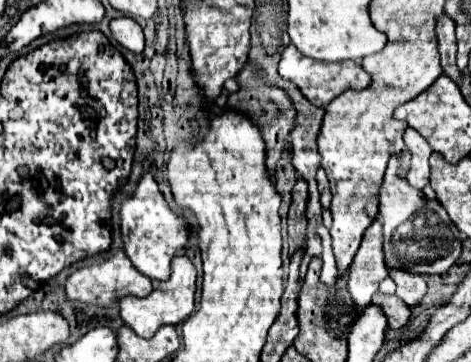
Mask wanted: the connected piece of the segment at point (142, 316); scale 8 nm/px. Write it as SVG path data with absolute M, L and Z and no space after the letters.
M186 255L172 259L172 275L168 281L152 281L152 293L148 297L122 297L120 317L124 323L136 331L136 335L150 339L162 325L178 325L190 317L194 311L194 291L196 291L196 269Z

